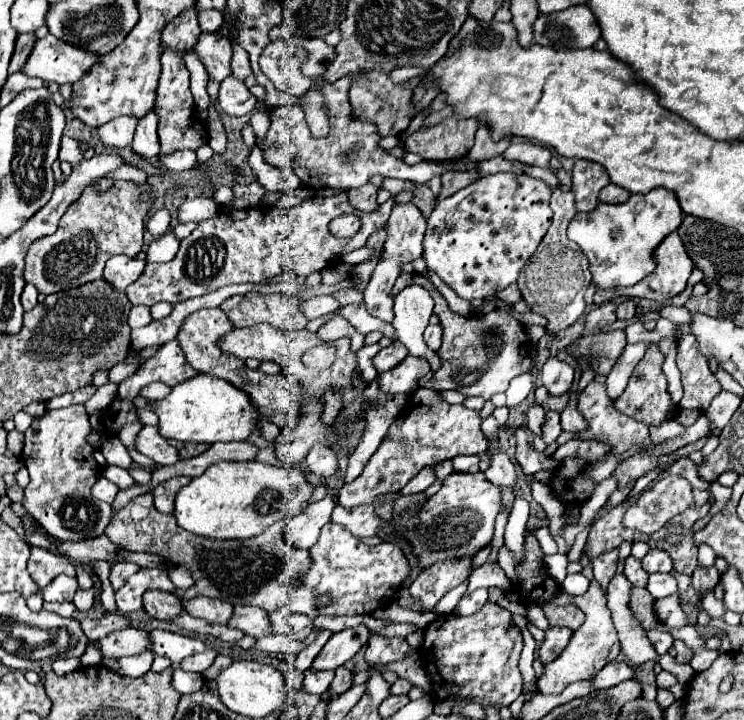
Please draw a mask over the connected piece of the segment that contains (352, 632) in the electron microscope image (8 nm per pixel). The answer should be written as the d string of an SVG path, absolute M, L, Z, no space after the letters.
M357 625L357 627L343 629L339 633L333 633L331 639L321 649L321 653L315 657L311 669L329 671L343 665L367 643L367 637L369 637L369 629L365 625Z

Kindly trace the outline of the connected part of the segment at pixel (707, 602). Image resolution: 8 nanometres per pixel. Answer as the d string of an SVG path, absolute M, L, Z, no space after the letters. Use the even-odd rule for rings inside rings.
M709 591L709 593L703 597L703 607L705 607L705 611L707 611L711 617L723 617L725 611L727 611L727 607L723 605L723 601L717 601L717 599L713 597L713 591Z

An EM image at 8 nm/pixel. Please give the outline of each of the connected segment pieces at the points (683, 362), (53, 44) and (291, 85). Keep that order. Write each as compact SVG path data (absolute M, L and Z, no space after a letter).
M691 333L677 336L677 367L683 379L683 409L707 411L713 397L719 395L721 385L715 375L711 375L705 357L695 357L695 341L691 341Z
M47 35L37 41L33 53L29 55L23 71L31 77L39 77L45 83L75 83L87 77L95 65L99 65L101 55L87 53L75 45L67 45L57 37Z
M277 39L263 49L259 65L261 71L273 83L277 83L281 91L291 93L293 97L301 97L315 85L313 79L307 79L301 73L301 65L305 61L307 61L305 49L291 47L285 43L285 39Z

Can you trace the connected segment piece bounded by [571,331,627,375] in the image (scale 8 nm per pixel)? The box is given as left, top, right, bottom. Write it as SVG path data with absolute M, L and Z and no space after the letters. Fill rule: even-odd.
M607 331L607 333L595 333L595 335L577 339L575 345L571 347L571 351L575 353L575 357L589 355L591 367L597 373L607 375L625 345L627 343L625 343L623 331ZM585 349L587 349L587 353L585 353Z

